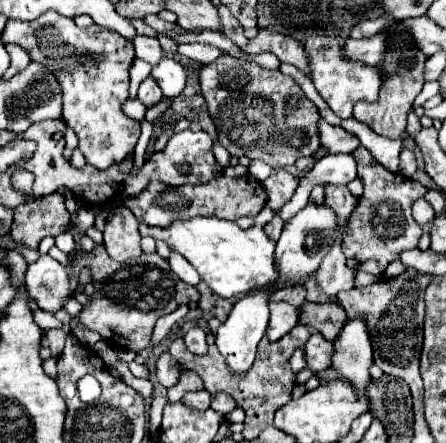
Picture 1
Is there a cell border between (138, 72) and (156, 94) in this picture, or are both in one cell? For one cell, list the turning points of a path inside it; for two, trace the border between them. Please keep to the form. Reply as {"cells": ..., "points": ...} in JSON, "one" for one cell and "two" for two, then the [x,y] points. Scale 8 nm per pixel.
{"cells":"two","points":[[138,98],[138,88],[140,88],[140,84],[142,84],[142,82],[146,80],[148,76],[151,75]]}

